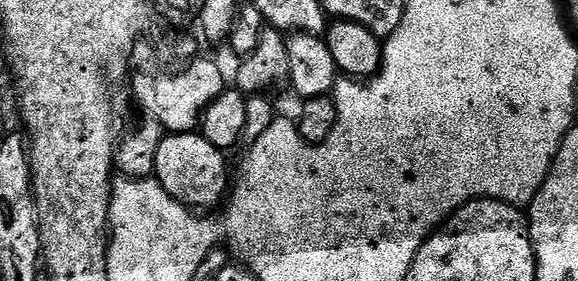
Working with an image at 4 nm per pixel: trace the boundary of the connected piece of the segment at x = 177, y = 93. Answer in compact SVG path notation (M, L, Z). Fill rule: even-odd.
M205 58L193 61L185 70L175 76L166 71L152 68L132 75L133 94L140 106L154 121L161 123L166 133L190 134L194 133L203 113L218 99L227 88L220 66Z

